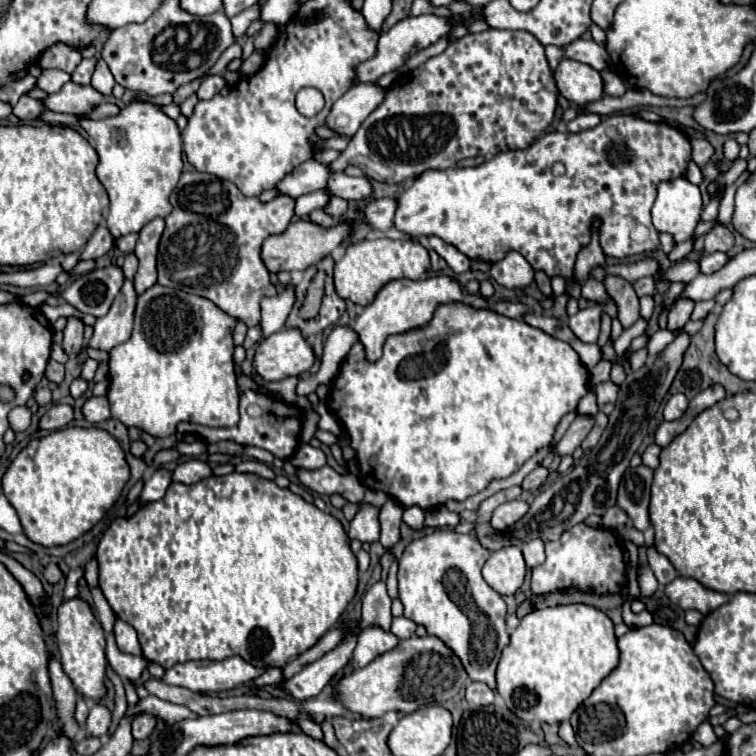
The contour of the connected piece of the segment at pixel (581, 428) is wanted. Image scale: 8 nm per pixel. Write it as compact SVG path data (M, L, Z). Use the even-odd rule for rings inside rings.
M577 414L577 418L573 420L573 424L569 426L567 434L557 442L555 450L559 456L565 456L565 454L573 454L575 448L581 446L581 442L587 438L589 430L593 428L593 422L595 418L593 416L587 416L587 414Z

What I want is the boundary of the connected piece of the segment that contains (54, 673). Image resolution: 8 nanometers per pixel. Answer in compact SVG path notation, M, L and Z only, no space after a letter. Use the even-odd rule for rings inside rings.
M57 658L49 662L49 674L51 674L51 684L53 684L53 698L57 702L57 716L61 720L61 730L73 738L79 728L77 722L73 720L77 692L75 692L71 680L67 678L67 674L63 672L61 662Z

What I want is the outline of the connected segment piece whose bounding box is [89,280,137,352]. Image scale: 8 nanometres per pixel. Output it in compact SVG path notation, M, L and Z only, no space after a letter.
M127 280L125 288L115 298L111 310L103 318L97 318L95 332L93 338L89 340L89 346L109 352L115 346L127 342L133 330L135 304L137 304L137 292L131 288L131 282Z

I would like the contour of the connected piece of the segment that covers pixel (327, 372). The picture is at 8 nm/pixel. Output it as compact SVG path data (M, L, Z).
M335 326L325 340L319 372L313 374L313 376L305 376L299 382L297 384L297 394L305 396L305 394L311 394L319 384L331 384L331 380L339 372L339 366L341 366L343 358L347 356L351 346L357 342L357 338L359 338L359 334L351 326Z

